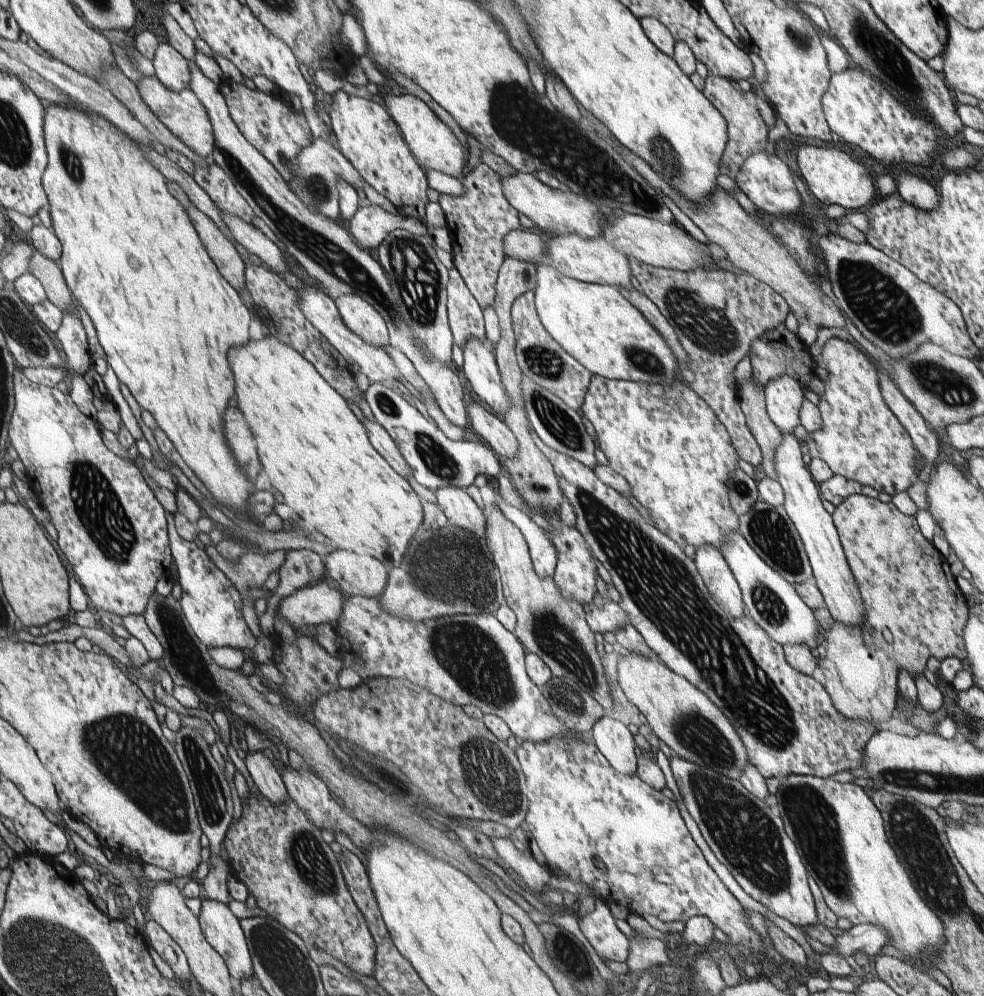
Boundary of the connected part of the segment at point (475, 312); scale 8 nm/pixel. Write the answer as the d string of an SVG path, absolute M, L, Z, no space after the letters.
M456 267L449 268L446 297L453 342L460 348L470 338L479 338L485 342L488 329L485 326L484 310Z

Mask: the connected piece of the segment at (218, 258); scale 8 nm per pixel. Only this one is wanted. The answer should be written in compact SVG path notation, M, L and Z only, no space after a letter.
M192 204L190 207L186 207L186 210L189 211L193 225L218 270L234 287L242 290L245 286L245 263L234 242L218 228L217 223L209 215L198 210L198 207L194 207Z

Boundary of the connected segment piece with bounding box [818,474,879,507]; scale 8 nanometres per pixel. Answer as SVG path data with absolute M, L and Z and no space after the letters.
M833 474L830 480L818 485L822 498L837 507L847 496L853 494L866 495L878 499L878 491L868 485L860 484L858 481Z

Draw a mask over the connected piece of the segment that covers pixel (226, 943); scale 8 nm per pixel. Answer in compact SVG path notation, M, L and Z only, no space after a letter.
M202 898L199 922L205 937L223 956L236 980L253 976L253 962L239 918L219 900Z

